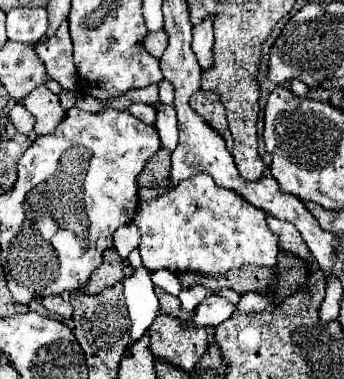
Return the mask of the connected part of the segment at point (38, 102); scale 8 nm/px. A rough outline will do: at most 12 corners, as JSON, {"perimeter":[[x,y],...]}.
{"perimeter":[[45,84],[21,102],[37,120],[35,132],[49,134],[63,120],[59,96]]}

